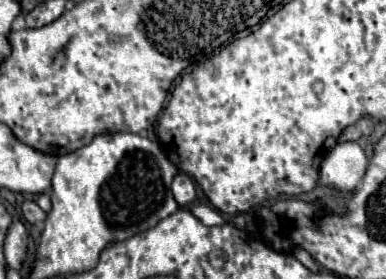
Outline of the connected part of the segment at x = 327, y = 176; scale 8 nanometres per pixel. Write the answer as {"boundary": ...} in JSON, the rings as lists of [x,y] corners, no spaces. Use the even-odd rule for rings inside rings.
{"boundary":[[[355,141],[337,143],[323,159],[317,185],[335,187],[339,193],[353,193],[367,171],[367,155]]]}

